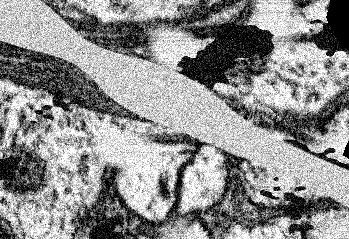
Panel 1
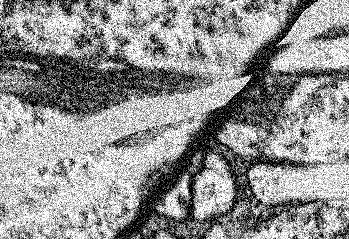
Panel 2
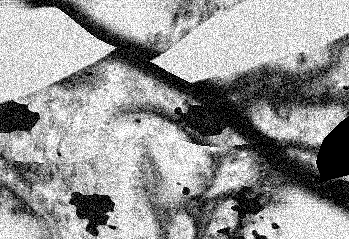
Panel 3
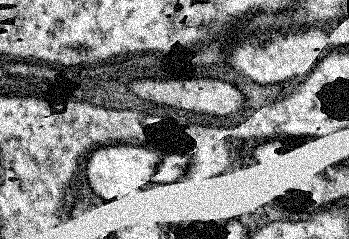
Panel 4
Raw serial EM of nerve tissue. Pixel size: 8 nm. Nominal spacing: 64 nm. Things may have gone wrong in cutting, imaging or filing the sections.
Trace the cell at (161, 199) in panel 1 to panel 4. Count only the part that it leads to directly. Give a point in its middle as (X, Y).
(123, 177)

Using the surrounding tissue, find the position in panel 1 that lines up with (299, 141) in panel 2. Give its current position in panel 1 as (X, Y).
(275, 84)

